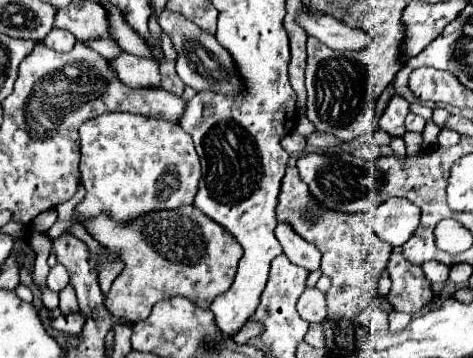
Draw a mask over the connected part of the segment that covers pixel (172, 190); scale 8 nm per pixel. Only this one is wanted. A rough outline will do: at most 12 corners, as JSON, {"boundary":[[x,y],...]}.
{"boundary":[[83,122],[75,216],[127,222],[193,204],[201,164],[179,124]]}

